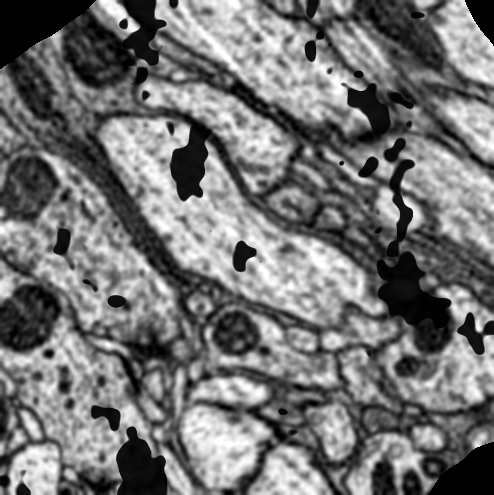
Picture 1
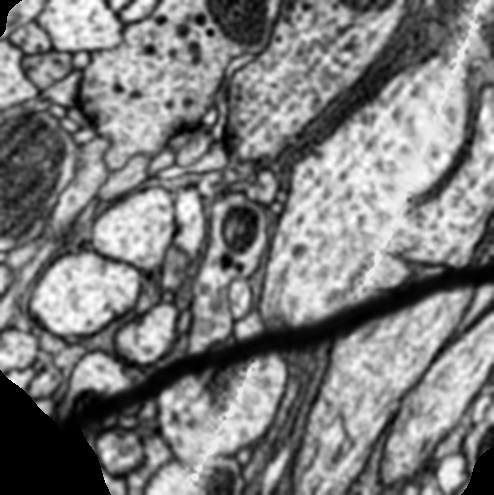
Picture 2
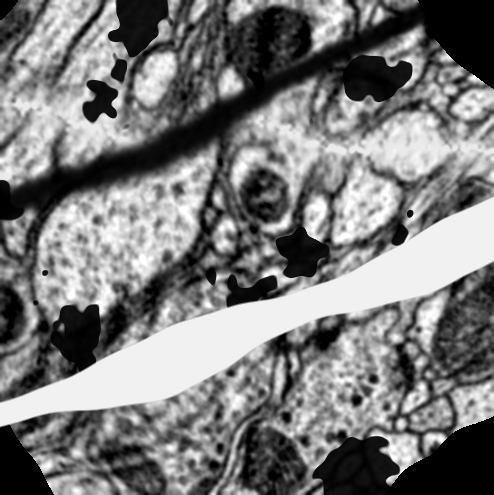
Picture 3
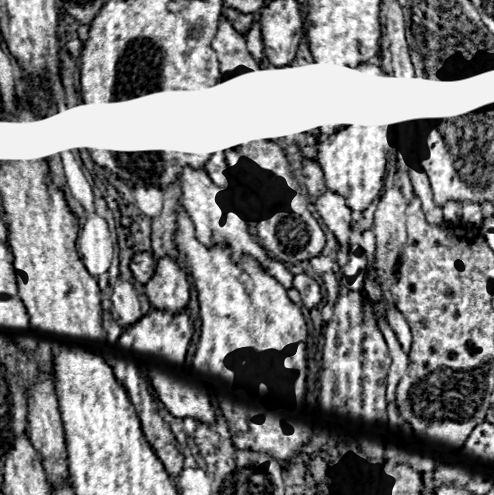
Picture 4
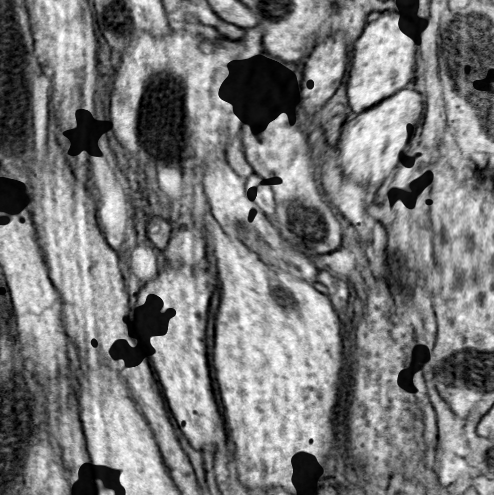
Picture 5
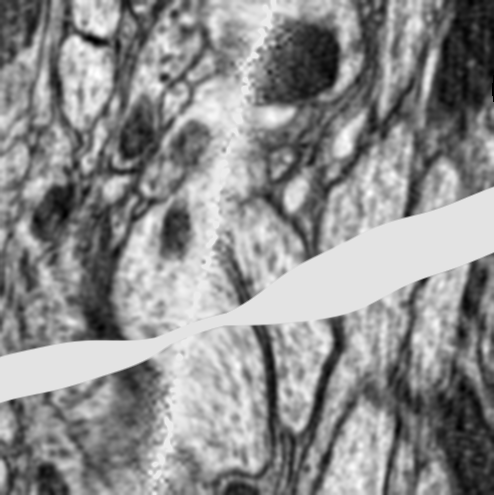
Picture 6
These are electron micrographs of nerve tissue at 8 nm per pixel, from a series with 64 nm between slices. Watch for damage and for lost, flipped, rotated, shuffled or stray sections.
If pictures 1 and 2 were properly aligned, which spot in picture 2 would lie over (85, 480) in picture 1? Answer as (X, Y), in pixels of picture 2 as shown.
(76, 83)

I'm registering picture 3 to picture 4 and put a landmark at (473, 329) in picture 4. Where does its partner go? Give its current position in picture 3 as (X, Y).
(333, 437)

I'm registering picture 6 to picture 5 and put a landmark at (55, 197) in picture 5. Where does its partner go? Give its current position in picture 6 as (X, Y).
(401, 143)

